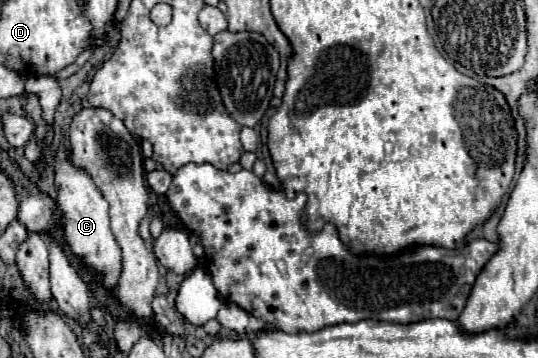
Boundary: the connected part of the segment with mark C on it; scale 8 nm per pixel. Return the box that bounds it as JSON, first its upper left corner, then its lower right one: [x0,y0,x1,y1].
[54,148,122,288]

